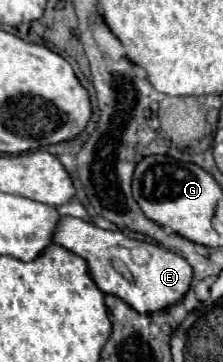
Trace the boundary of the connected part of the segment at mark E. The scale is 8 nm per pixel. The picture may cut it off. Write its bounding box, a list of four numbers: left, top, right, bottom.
[54,217,192,315]

